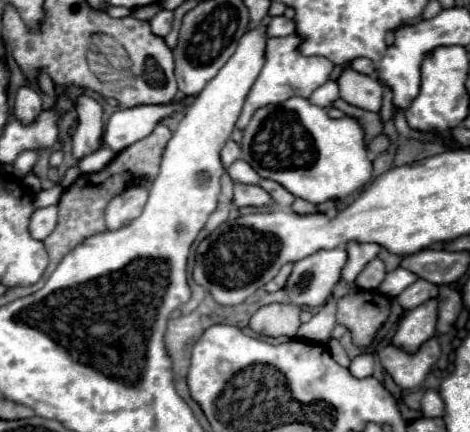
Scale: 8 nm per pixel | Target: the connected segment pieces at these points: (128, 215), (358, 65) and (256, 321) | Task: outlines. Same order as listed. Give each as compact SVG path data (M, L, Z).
M134 186L124 194L112 198L112 202L106 208L108 230L122 228L124 224L128 224L128 220L134 220L136 216L140 216L146 204L146 198L148 198L148 190L144 186Z
M356 58L356 60L352 60L352 70L356 70L356 72L360 72L360 74L374 74L374 64L372 64L372 60L368 60L368 58Z
M268 304L262 306L252 318L250 318L250 328L258 334L266 336L288 336L294 338L298 328L300 328L300 306L294 304Z

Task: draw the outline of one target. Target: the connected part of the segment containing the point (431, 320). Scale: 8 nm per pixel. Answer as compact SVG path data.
M432 298L404 316L392 338L392 344L408 352L416 352L422 342L436 336L436 320L438 320L438 298Z

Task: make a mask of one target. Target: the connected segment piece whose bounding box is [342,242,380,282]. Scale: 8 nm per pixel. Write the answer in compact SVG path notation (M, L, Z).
M350 242L346 246L346 252L348 252L348 262L346 266L342 268L342 280L344 282L354 282L356 276L362 272L362 268L372 260L376 258L380 246L378 244L358 244L358 242Z

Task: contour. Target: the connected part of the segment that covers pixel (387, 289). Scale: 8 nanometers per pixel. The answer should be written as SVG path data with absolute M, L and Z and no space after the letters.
M396 268L392 272L386 274L386 278L382 280L382 284L376 288L376 292L384 294L384 296L398 296L404 288L408 288L412 282L416 282L418 276L412 274L410 270L404 270L404 268Z

